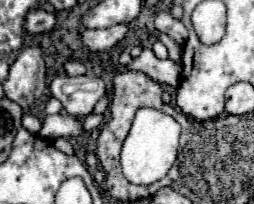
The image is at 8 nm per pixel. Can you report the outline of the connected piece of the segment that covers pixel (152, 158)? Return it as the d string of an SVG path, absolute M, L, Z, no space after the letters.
M154 108L136 112L122 146L122 162L174 162L178 154L180 124Z

